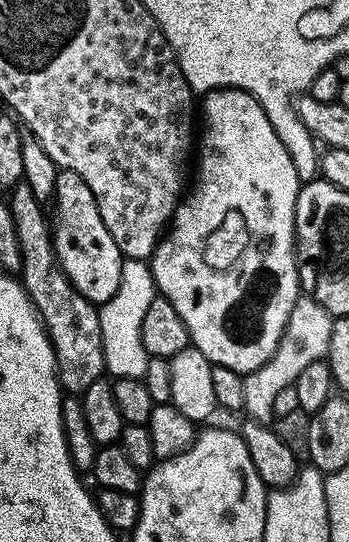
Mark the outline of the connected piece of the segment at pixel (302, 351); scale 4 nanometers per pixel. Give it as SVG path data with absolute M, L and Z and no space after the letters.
M303 298L295 306L295 312L289 314L289 322L279 339L275 353L269 358L265 366L255 372L246 373L242 377L244 386L244 404L246 414L256 423L270 423L274 419L273 401L276 395L286 387L294 385L298 375L305 366L324 359L327 347L331 341L332 317L314 299Z

